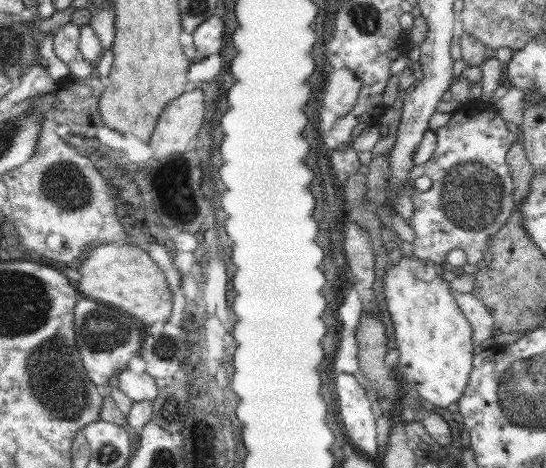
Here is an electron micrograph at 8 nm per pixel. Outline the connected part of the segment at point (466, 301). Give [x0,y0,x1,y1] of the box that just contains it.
[451,290,495,345]

